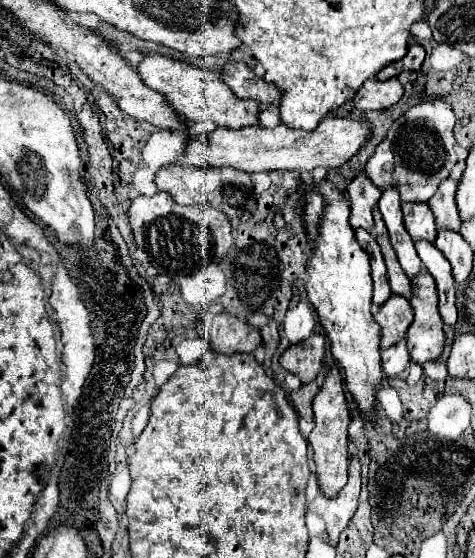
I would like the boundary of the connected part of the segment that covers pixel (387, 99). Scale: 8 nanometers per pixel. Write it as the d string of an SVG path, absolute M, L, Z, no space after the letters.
M372 78L362 84L362 88L352 98L352 102L358 110L364 110L364 108L366 110L384 110L384 108L390 108L392 104L396 104L400 100L400 96L402 96L402 86L400 86L398 78L390 78L386 82Z

